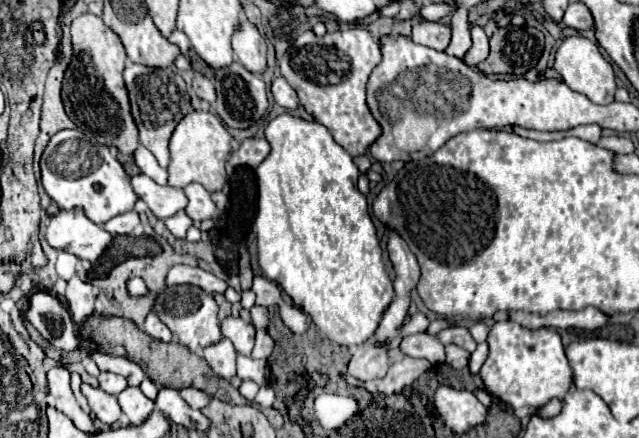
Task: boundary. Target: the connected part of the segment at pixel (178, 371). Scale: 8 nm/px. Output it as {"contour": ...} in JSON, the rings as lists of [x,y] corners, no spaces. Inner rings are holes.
{"contour":[[[92,315],[88,317],[88,321],[84,321],[84,331],[86,335],[90,335],[96,343],[100,343],[100,347],[112,355],[122,355],[128,357],[130,361],[134,361],[136,365],[140,365],[144,369],[144,373],[156,383],[156,385],[168,385],[172,389],[182,389],[182,387],[196,387],[206,391],[208,395],[220,399],[220,401],[230,401],[230,383],[226,379],[220,379],[220,387],[218,387],[218,375],[212,373],[212,369],[208,367],[208,363],[198,357],[196,353],[192,353],[190,349],[184,349],[184,345],[180,343],[164,343],[164,341],[156,341],[152,337],[148,337],[148,333],[140,331],[134,321],[124,319],[124,317],[100,317],[100,315]]]}

